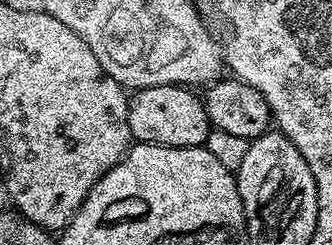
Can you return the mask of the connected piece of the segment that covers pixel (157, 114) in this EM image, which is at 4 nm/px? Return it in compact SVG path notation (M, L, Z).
M151 86L135 91L128 100L128 119L136 142L159 146L202 146L213 133L201 95L187 86Z

